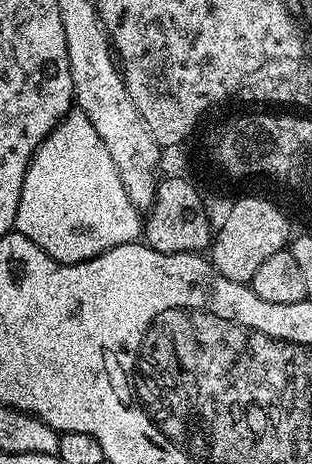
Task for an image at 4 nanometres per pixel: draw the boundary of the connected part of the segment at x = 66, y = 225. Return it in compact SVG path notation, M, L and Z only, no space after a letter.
M69 112L33 154L24 179L24 193L18 202L16 228L60 264L77 264L102 254L108 248L141 239L141 213L130 202L126 186L122 186L122 178L118 178L118 166L114 166L114 158L110 158L110 150L106 150L98 130L94 130L84 112Z

